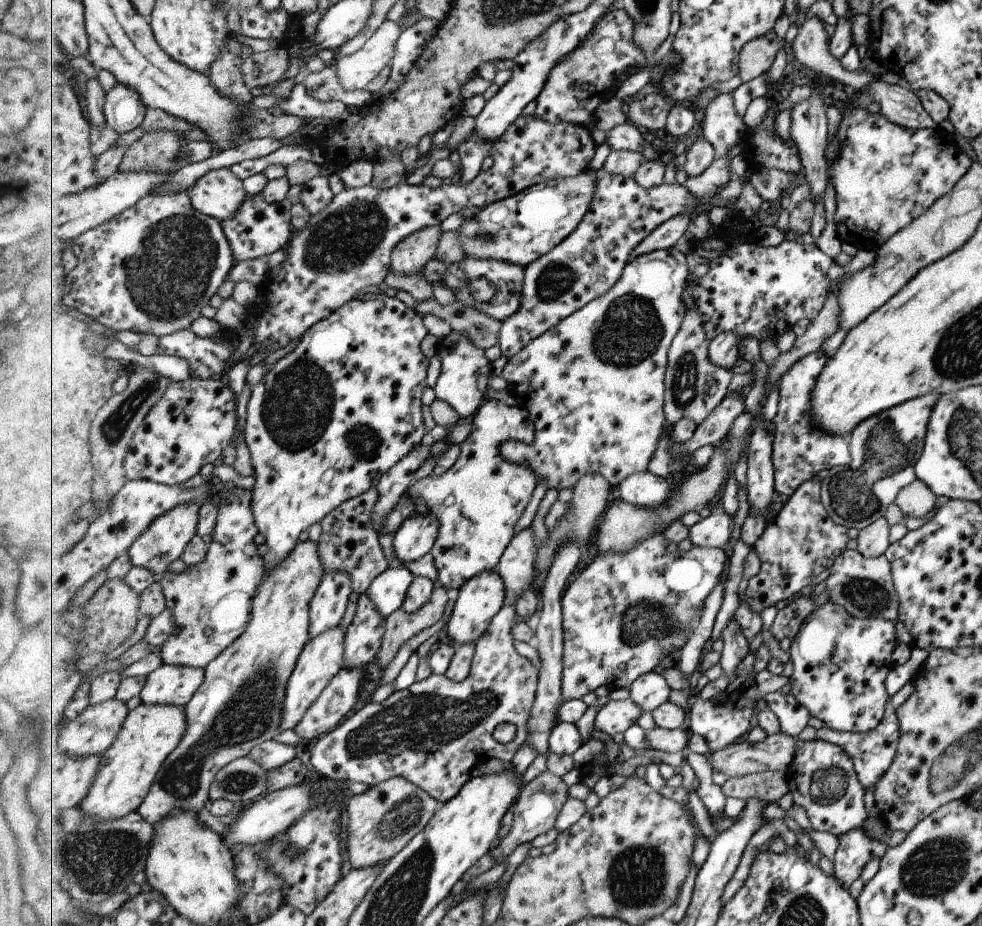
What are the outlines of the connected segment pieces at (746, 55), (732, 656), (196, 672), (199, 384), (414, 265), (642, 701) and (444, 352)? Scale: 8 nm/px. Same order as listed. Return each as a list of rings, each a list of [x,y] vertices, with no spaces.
[[[774,30],[748,42],[740,54],[737,75],[746,83],[765,74],[773,66],[779,52],[787,47],[785,41],[779,38]]]
[[[731,618],[727,626],[722,630],[722,641],[724,649],[722,650],[719,662],[723,667],[723,672],[729,682],[732,682],[737,676],[735,672],[741,660],[749,654],[749,641],[743,632],[741,626],[735,618]]]
[[[161,664],[147,676],[147,684],[140,694],[141,702],[187,706],[205,682],[205,669]]]
[[[219,378],[171,382],[165,396],[151,409],[137,429],[125,458],[129,481],[151,480],[169,486],[189,482],[204,466],[216,465],[237,432],[233,392]]]
[[[435,224],[403,239],[393,250],[393,273],[399,276],[419,274],[425,264],[435,256],[442,233],[443,226]]]
[[[657,670],[648,672],[637,678],[630,687],[631,700],[645,711],[653,712],[662,704],[670,701],[671,692],[665,676],[661,676]]]
[[[453,331],[449,334],[449,338],[442,339],[438,355],[442,367],[440,376],[433,387],[436,398],[449,402],[462,421],[469,421],[487,400],[485,391],[492,379],[491,361],[487,358],[486,351],[477,348],[467,336],[459,331]]]

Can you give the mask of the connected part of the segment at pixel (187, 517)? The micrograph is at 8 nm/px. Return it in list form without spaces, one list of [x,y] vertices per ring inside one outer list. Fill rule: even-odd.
[[[190,502],[177,506],[169,512],[165,512],[151,526],[147,532],[143,532],[141,536],[129,547],[129,556],[134,567],[149,568],[151,572],[155,572],[157,577],[163,576],[169,570],[169,564],[175,560],[181,559],[185,548],[197,536],[199,528],[199,512],[201,512],[199,504]]]

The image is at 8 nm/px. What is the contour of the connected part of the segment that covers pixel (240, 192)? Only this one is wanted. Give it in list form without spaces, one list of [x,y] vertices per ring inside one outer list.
[[[230,168],[208,172],[187,193],[199,212],[220,221],[235,216],[249,196],[244,181]]]

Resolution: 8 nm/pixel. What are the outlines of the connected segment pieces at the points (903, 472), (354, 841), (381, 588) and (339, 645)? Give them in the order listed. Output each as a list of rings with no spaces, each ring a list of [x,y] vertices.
[[[929,392],[929,394],[906,400],[875,416],[869,416],[869,419],[863,420],[854,430],[851,430],[848,444],[849,462],[845,466],[835,465],[829,468],[827,475],[820,480],[821,504],[837,525],[857,530],[868,527],[874,520],[883,517],[885,509],[894,502],[899,490],[916,479],[913,464],[917,462],[921,454],[925,431],[929,424],[927,420],[939,396],[941,394]]]
[[[395,777],[364,793],[352,796],[346,802],[347,822],[346,847],[352,870],[373,868],[393,860],[424,828],[443,804],[429,796],[422,788],[405,777]]]
[[[389,567],[383,575],[379,576],[379,578],[373,582],[372,587],[369,588],[369,598],[371,598],[371,602],[379,608],[379,612],[381,612],[383,616],[391,616],[396,610],[404,608],[404,602],[408,595],[409,587],[413,584],[413,580],[415,579],[415,574],[405,567]]]
[[[339,626],[310,639],[304,651],[301,653],[299,662],[293,671],[293,676],[285,690],[285,702],[283,702],[283,720],[281,731],[295,729],[297,724],[304,720],[309,707],[323,694],[329,682],[335,678],[341,669],[345,667],[345,640],[347,640],[348,628],[343,631]]]

